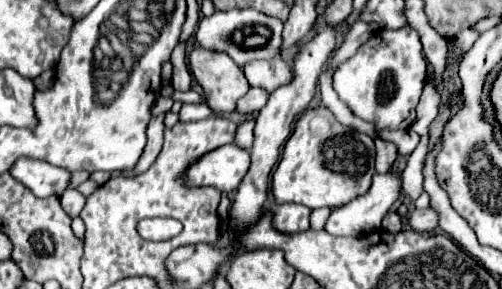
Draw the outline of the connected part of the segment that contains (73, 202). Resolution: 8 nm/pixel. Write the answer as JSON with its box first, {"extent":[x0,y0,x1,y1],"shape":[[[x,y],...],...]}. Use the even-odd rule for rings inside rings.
{"extent":[60,190,86,218],"shape":[[[74,190],[64,192],[64,194],[60,196],[62,208],[64,208],[64,212],[66,212],[70,218],[76,218],[76,216],[80,214],[80,210],[82,210],[82,206],[84,206],[84,200],[86,200],[86,198],[82,198],[82,194],[78,194],[78,192],[74,192]]]}

